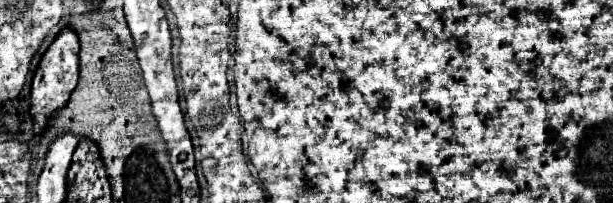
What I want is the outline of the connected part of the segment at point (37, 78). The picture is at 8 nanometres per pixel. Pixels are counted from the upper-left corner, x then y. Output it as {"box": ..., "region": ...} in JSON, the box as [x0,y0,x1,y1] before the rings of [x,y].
{"box":[30,30,78,134],"region":[[[62,30],[60,36],[52,42],[48,52],[42,56],[42,62],[32,80],[32,98],[30,98],[30,114],[34,122],[34,132],[42,134],[50,116],[68,104],[72,90],[78,84],[78,38],[76,32]]]}

